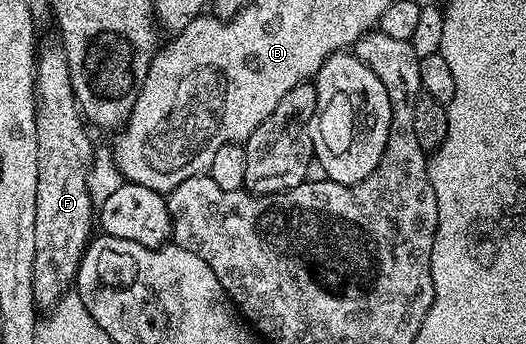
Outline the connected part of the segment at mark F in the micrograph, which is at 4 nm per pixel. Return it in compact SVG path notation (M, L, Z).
M41 45L36 59L38 196L34 216L34 300L44 312L51 311L70 284L75 283L80 261L94 234L94 203L88 187L94 141L76 104L64 47L55 45Z

